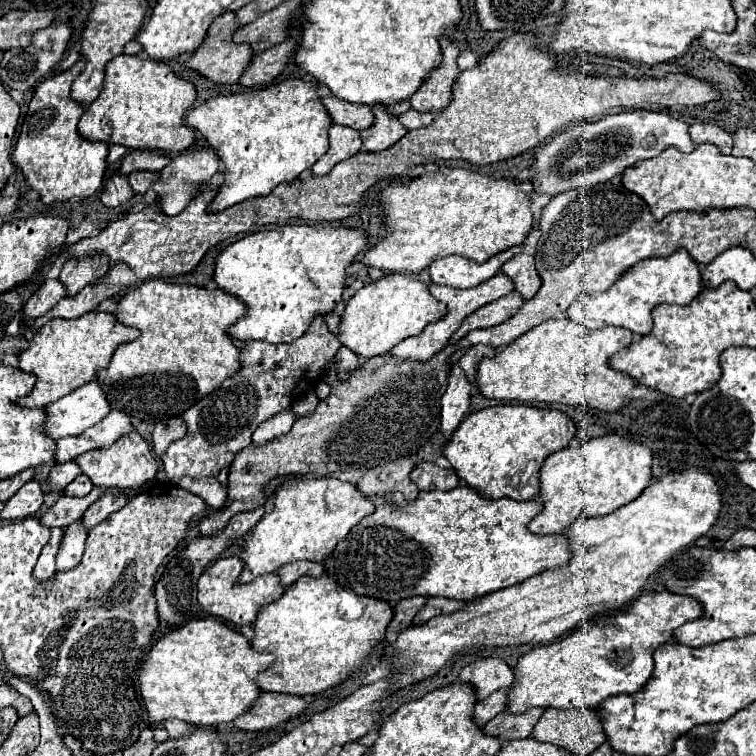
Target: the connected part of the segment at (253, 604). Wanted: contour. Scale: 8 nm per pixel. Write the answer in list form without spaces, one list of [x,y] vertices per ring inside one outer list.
[[[237,556],[219,558],[213,564],[209,564],[197,582],[197,588],[199,588],[197,600],[203,606],[203,610],[207,610],[211,616],[223,618],[237,626],[247,626],[247,624],[255,622],[255,618],[257,618],[259,610],[265,606],[265,602],[273,602],[275,598],[279,598],[285,588],[281,586],[277,574],[267,574],[267,576],[257,578],[255,582],[241,584],[241,582],[237,582],[241,570],[243,570],[243,560]]]

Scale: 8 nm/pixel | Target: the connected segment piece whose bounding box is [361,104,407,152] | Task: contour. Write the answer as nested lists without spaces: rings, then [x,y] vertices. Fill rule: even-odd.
[[[375,106],[375,122],[371,128],[361,130],[361,140],[365,150],[369,152],[379,152],[379,150],[387,150],[389,146],[393,146],[397,140],[401,140],[407,130],[405,126],[391,114],[387,114],[385,106]]]

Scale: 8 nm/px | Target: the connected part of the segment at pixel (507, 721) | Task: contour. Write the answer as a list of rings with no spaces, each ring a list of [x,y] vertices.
[[[531,708],[525,710],[523,714],[511,714],[511,712],[501,712],[497,714],[491,722],[483,726],[483,730],[491,736],[499,736],[503,740],[519,740],[527,738],[533,732],[533,726],[541,718],[543,708]]]

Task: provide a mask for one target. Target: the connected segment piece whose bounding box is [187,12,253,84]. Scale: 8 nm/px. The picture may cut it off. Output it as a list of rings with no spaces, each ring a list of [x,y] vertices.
[[[235,12],[219,16],[219,18],[211,24],[209,34],[207,34],[207,40],[205,40],[205,42],[195,50],[195,54],[187,60],[187,68],[199,70],[203,76],[207,76],[207,78],[213,80],[213,82],[221,82],[221,84],[235,84],[235,82],[239,82],[243,70],[247,70],[247,66],[251,64],[253,50],[251,50],[251,46],[247,46],[245,42],[241,42],[241,44],[235,44],[235,42],[233,42],[235,30],[239,30],[239,20],[237,20],[237,14],[235,14]]]

